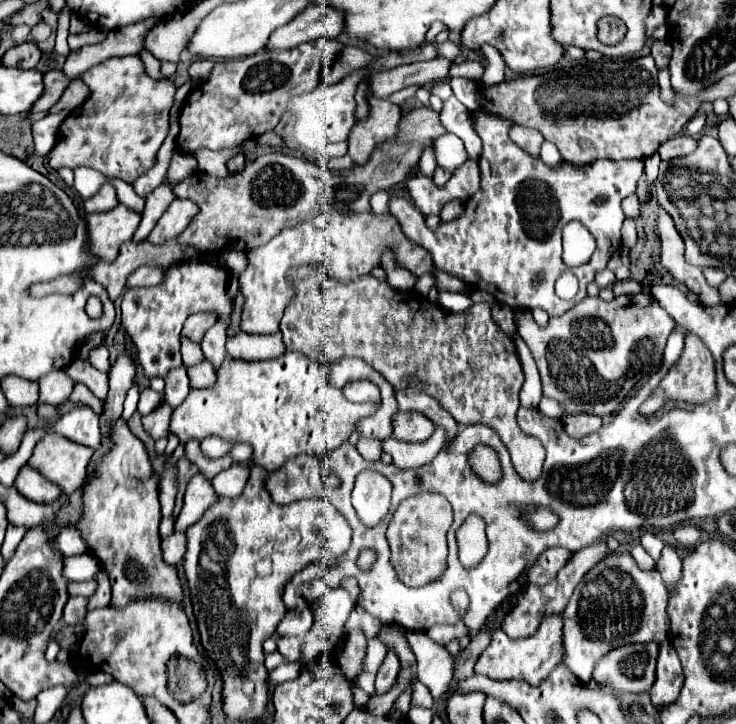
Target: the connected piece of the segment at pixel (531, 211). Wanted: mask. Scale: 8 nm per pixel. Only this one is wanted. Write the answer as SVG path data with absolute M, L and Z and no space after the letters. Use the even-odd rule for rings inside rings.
M484 110L474 112L474 126L478 136L482 138L482 156L480 156L480 190L470 198L464 214L451 222L443 222L437 230L430 230L424 224L424 216L412 202L406 198L400 198L392 194L390 198L390 214L396 216L396 220L402 226L402 232L416 242L418 246L426 248L432 254L432 260L436 262L436 268L458 276L466 284L476 284L480 290L494 292L496 300L502 304L508 304L510 308L544 308L550 316L560 316L586 296L586 284L594 280L594 274L602 268L606 268L612 254L620 248L620 228L624 222L624 212L620 208L622 198L630 196L636 190L638 178L644 174L644 162L642 160L596 160L588 166L576 168L572 164L560 164L558 168L548 168L542 164L542 160L530 156L520 146L516 146L510 140L510 128L512 122L504 122L504 118L492 118L492 114L484 114ZM598 196L606 196L608 202L596 206L594 200ZM578 220L582 222L588 232L596 238L596 252L592 254L588 264L582 264L578 268L572 268L572 272L578 272L580 290L576 298L570 302L558 300L554 292L556 278L566 270L566 264L562 262L562 238L560 230L566 222ZM538 272L552 272L552 278L546 278L540 284L534 284L538 278Z

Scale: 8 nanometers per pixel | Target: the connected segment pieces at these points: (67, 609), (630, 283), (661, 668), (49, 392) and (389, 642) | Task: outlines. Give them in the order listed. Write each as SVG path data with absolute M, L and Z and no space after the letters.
M72 596L68 600L68 604L64 606L64 622L70 624L70 626L76 626L78 622L82 622L86 618L86 612L88 612L88 600L86 598L80 598L80 596Z
M624 280L624 282L616 282L614 284L614 296L620 296L620 294L636 294L640 290L642 290L642 286L636 280Z
M664 640L660 644L660 654L658 654L658 664L656 664L656 682L650 690L650 698L654 706L666 706L672 704L682 688L684 676L680 668L680 658L670 644L670 640Z
M56 370L40 378L40 400L48 404L64 404L74 390L72 378L64 370Z
M382 626L380 632L378 632L378 638L380 638L388 648L392 648L392 650L398 654L402 668L408 668L408 666L414 668L414 666L416 666L416 658L414 658L414 654L412 654L412 650L410 650L410 646L408 646L404 634L406 634L406 632L404 632L400 626Z

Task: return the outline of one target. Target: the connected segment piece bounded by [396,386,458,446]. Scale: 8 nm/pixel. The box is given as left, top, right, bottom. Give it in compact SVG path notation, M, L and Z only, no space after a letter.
M408 386L408 388L396 392L396 400L400 402L400 410L416 410L416 412L422 412L422 414L426 414L434 424L444 426L446 432L448 432L448 442L446 442L446 446L456 438L456 434L458 434L458 424L456 424L456 420L454 420L454 416L452 416L448 410L444 410L444 408L440 406L440 402L434 400L432 396L428 396L426 392L420 392L420 390Z

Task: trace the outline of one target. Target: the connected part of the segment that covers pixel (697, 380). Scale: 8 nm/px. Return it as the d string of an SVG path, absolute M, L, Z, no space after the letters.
M686 334L684 352L682 352L680 360L668 370L664 382L654 390L654 394L641 405L640 414L650 417L654 412L658 412L666 402L688 402L688 404L710 402L712 398L716 398L716 380L714 378L716 378L716 370L714 370L714 358L712 358L710 350L704 346L704 342L698 336Z

